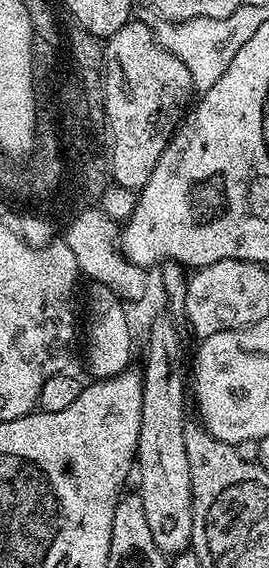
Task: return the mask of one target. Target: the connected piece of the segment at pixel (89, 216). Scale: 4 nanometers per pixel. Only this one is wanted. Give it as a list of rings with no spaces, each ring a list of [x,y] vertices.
[[[90,206],[72,217],[65,228],[65,239],[69,250],[73,250],[73,258],[77,258],[77,266],[88,281],[103,284],[123,302],[139,300],[147,292],[148,273],[144,269],[130,264],[123,257],[119,246],[120,225],[107,216],[99,206]]]

